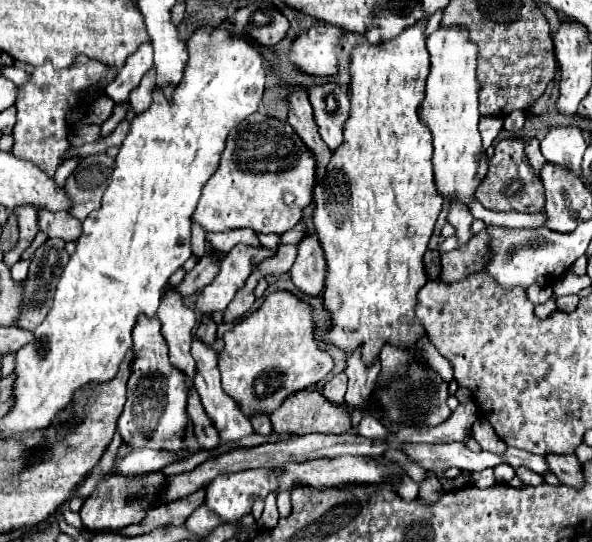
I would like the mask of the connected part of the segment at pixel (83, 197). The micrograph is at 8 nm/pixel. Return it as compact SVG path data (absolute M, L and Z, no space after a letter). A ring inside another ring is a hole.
M107 153L89 155L67 179L65 191L73 201L73 209L69 213L79 221L85 221L85 217L101 205L103 191L107 189L113 173L113 161L115 159Z

